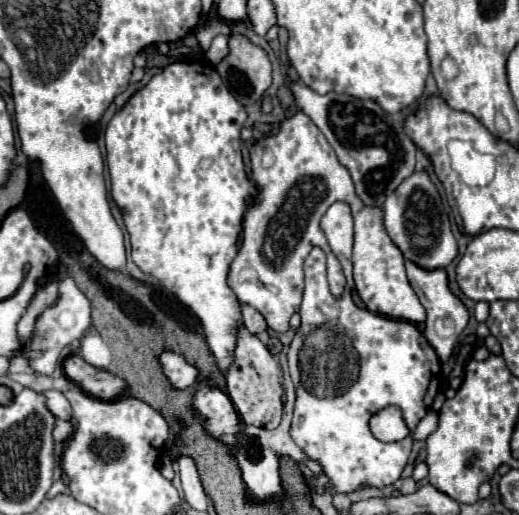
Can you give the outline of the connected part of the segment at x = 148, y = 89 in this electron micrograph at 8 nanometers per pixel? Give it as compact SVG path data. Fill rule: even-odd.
M174 61L148 85L134 93L122 109L110 119L106 129L106 163L112 183L112 199L124 215L130 233L132 261L160 281L200 319L210 351L224 371L232 365L234 331L242 323L238 299L226 285L232 259L238 253L238 237L246 201L254 195L254 185L244 171L240 129L246 121L246 109L222 83L216 67L208 61Z

